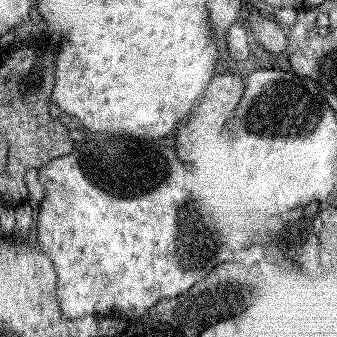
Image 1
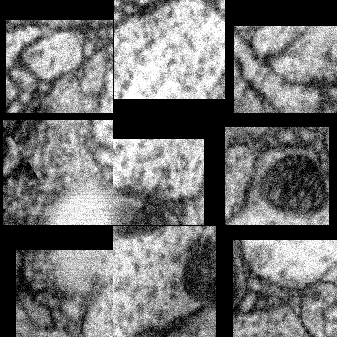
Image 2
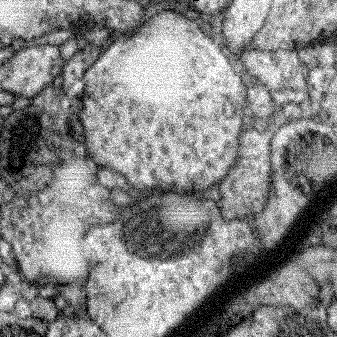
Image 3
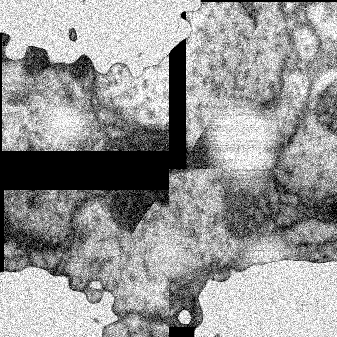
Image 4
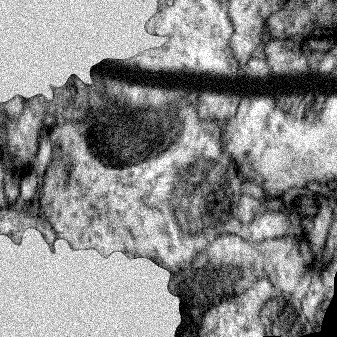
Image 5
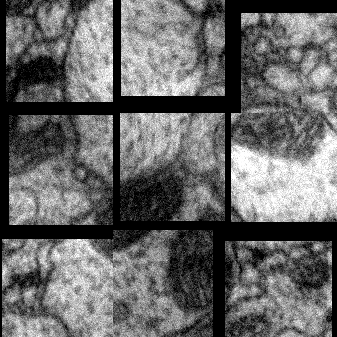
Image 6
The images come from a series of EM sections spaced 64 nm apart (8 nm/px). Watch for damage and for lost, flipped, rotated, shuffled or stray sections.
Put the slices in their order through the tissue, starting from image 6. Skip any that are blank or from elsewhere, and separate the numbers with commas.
6, 1, 5, 4, 3, 2

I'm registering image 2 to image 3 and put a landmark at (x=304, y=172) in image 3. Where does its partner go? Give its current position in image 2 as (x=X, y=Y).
(x=280, y=187)

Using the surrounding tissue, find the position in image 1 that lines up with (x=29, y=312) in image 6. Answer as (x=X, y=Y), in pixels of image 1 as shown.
(x=24, y=249)

